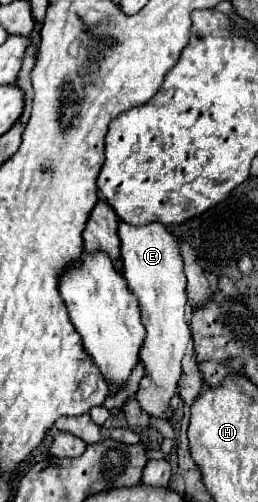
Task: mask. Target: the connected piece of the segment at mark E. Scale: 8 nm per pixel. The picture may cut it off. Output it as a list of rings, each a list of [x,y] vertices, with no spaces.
[[[119,223],[121,255],[123,255],[123,277],[137,295],[141,305],[141,321],[145,325],[145,339],[139,351],[139,361],[145,365],[145,375],[139,381],[137,401],[153,417],[167,419],[169,399],[177,395],[179,377],[183,373],[181,359],[191,341],[191,329],[185,319],[187,295],[185,295],[185,273],[179,255],[179,241],[161,225],[149,223],[143,227]]]

